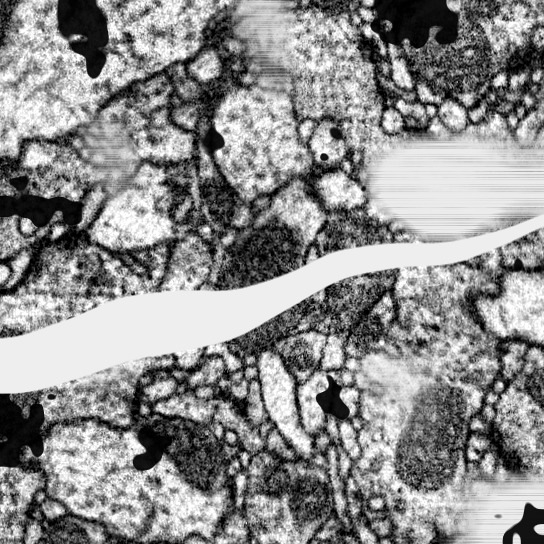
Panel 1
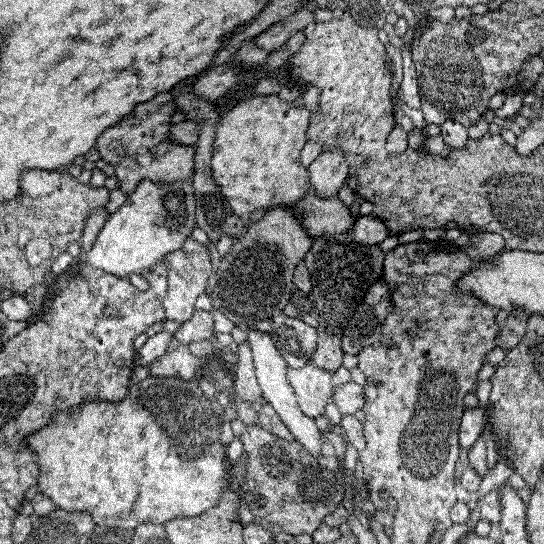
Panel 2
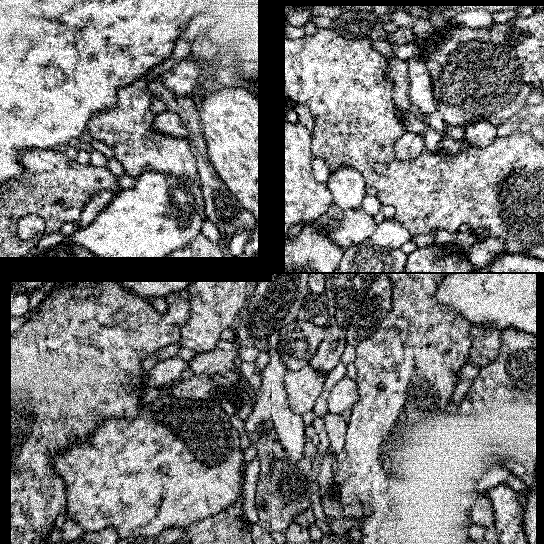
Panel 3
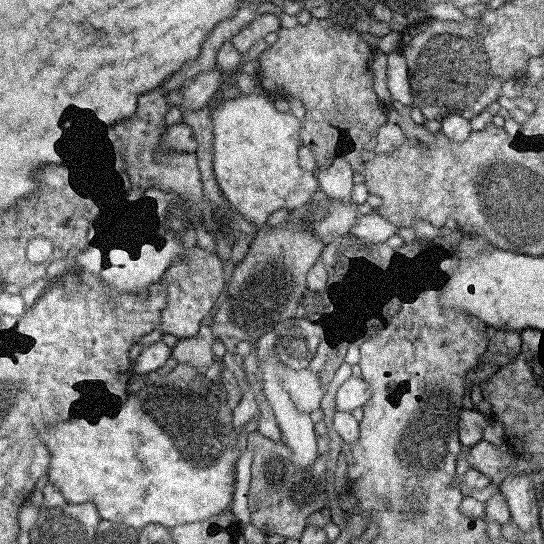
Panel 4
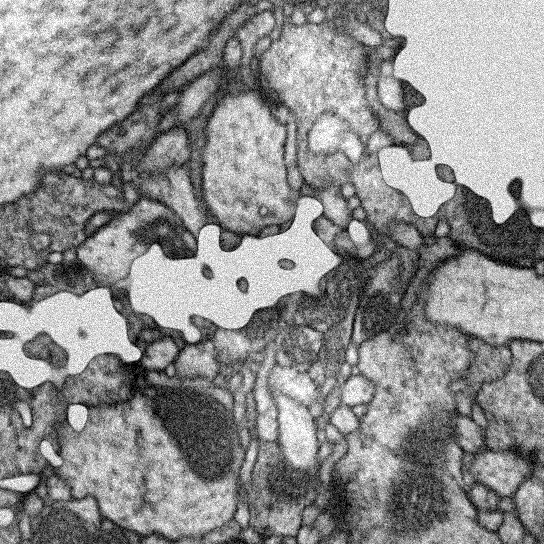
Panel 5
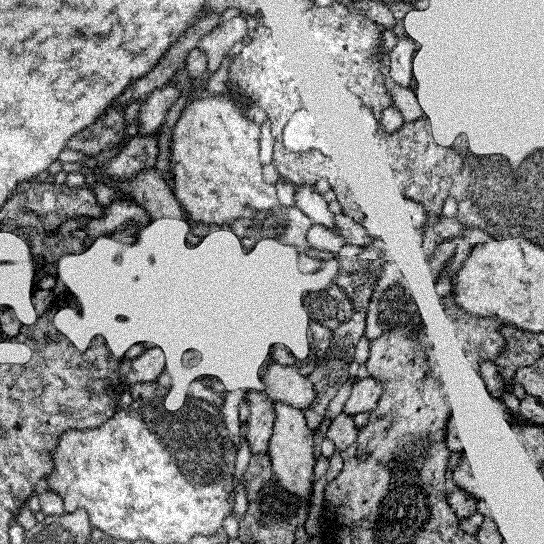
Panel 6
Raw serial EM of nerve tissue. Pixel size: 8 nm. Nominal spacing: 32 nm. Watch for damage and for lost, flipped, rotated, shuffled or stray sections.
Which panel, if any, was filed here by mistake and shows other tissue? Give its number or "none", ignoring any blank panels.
none

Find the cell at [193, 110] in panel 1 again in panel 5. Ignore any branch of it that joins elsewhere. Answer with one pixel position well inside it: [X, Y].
[174, 149]

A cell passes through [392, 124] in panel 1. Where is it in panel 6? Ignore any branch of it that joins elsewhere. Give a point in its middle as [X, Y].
[391, 118]

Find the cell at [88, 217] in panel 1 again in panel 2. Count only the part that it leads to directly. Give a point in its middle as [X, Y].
[99, 216]

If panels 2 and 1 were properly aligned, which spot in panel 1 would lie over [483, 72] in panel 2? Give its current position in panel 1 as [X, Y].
[488, 46]

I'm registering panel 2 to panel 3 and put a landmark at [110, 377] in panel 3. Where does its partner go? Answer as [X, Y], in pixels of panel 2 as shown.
[106, 361]

